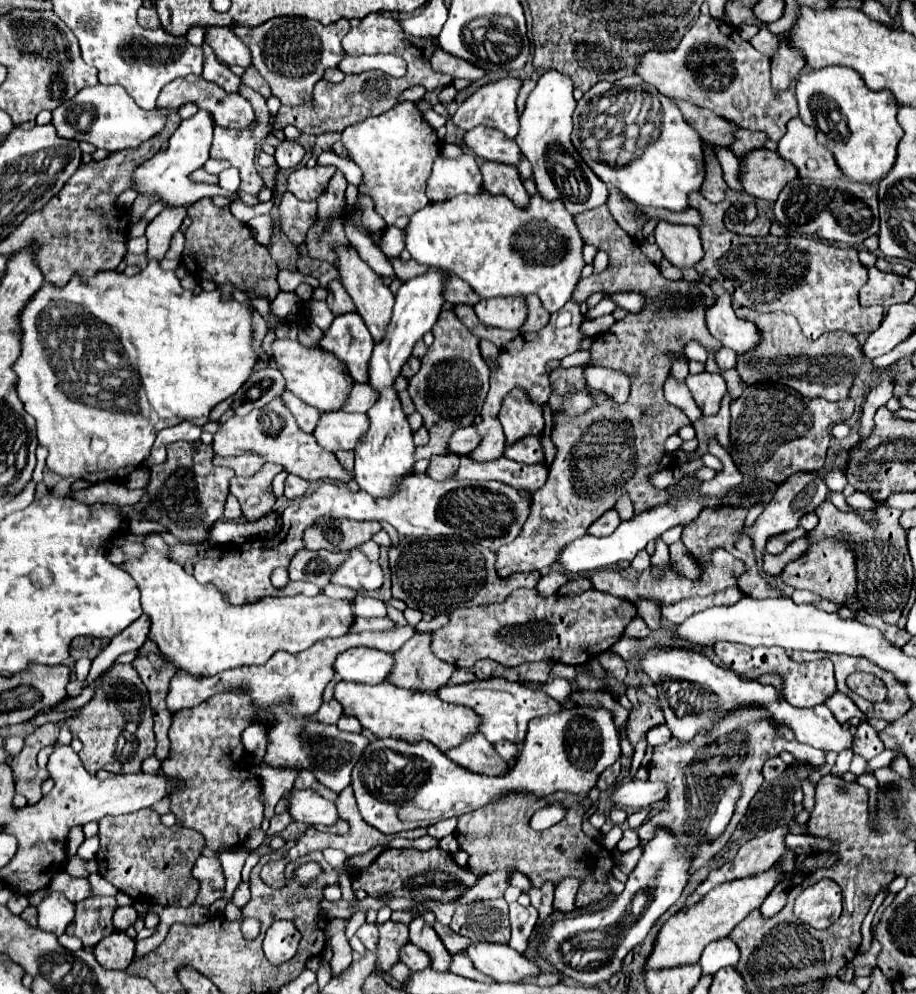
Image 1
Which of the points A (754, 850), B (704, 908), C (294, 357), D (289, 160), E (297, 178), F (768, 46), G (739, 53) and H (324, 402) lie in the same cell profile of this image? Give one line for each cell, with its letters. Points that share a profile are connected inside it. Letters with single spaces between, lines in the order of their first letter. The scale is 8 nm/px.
A
B
C H
D
E
F
G

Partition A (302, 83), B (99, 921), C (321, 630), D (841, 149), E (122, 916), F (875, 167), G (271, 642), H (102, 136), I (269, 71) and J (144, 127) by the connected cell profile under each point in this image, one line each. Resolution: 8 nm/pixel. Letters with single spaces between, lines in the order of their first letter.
A I
B
C G
D F
E
H J

